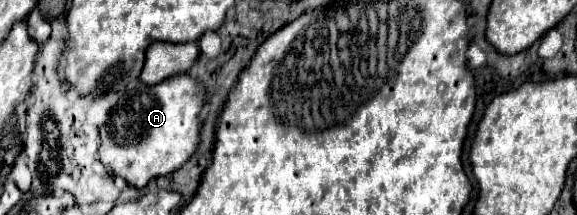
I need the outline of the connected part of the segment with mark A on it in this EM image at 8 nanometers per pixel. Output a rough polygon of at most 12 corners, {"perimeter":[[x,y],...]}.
{"perimeter":[[136,83],[100,127],[98,157],[130,187],[180,169],[204,87]]}

